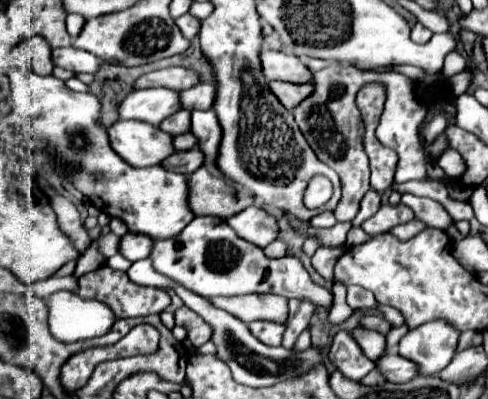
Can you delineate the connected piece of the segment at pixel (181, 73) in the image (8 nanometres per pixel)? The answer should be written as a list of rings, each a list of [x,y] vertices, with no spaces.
[[[170,66],[170,68],[154,70],[154,72],[140,76],[138,82],[134,84],[134,88],[164,86],[164,88],[172,88],[172,90],[180,92],[180,90],[186,90],[196,84],[200,84],[200,74],[196,70],[188,70],[182,66]]]

